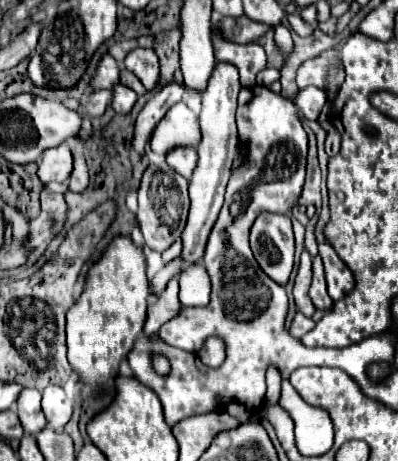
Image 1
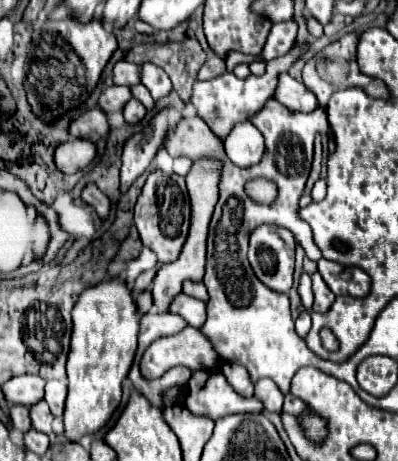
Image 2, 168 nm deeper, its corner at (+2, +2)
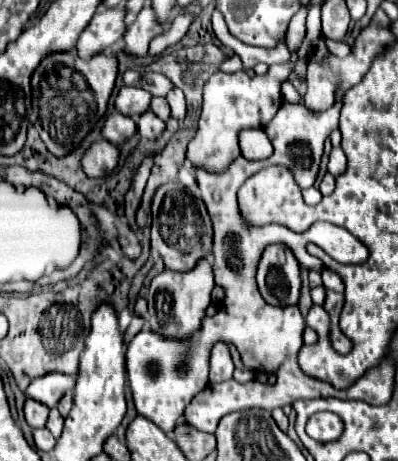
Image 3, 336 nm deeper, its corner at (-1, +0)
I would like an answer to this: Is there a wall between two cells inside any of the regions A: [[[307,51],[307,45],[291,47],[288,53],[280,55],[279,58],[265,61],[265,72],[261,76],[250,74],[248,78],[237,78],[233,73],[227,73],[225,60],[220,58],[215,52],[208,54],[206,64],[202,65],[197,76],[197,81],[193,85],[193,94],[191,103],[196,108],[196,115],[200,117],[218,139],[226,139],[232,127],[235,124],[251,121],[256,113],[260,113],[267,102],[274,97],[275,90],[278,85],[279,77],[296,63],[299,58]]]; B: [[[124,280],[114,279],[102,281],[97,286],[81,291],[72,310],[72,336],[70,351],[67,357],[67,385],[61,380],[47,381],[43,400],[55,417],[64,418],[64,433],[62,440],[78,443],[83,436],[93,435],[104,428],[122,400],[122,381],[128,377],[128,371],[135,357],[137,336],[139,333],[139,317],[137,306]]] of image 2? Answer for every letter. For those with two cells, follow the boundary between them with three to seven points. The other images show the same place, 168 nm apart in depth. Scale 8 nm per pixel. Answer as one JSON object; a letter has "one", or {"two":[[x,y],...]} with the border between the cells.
{"A":{"two":[[226,73],[224,72],[204,80],[197,80]]},"B":{"two":[[67,385],[65,400],[63,415]]}}

